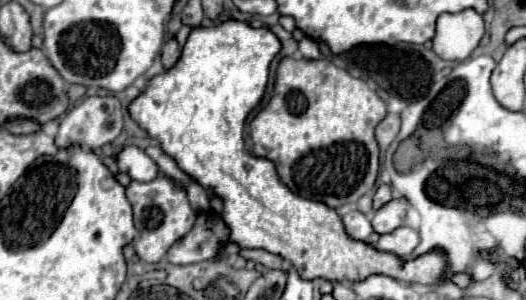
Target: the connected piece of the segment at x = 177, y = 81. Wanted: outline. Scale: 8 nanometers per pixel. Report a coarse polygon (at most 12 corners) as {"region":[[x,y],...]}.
{"region":[[193,28],[131,118],[223,200],[229,242],[305,280],[437,284],[245,150],[281,42]]}

